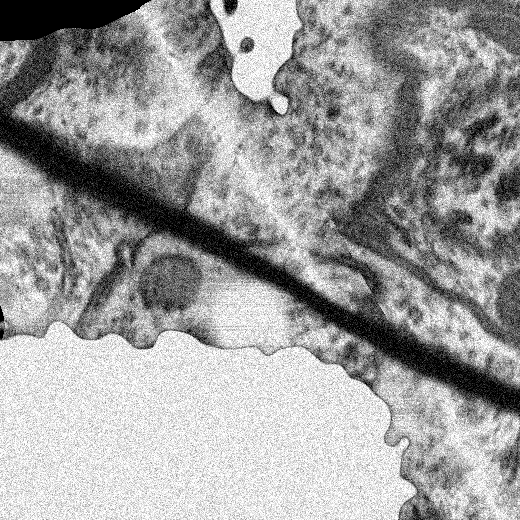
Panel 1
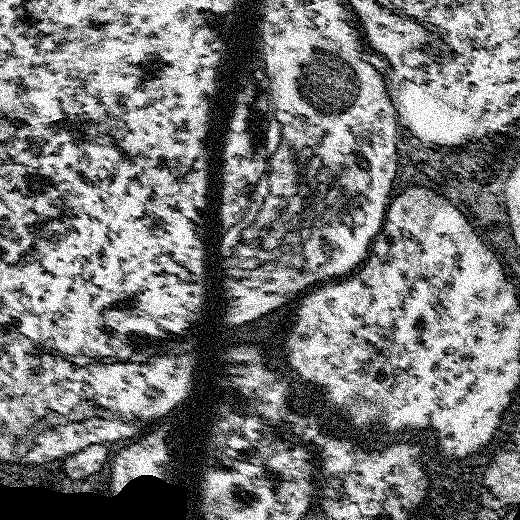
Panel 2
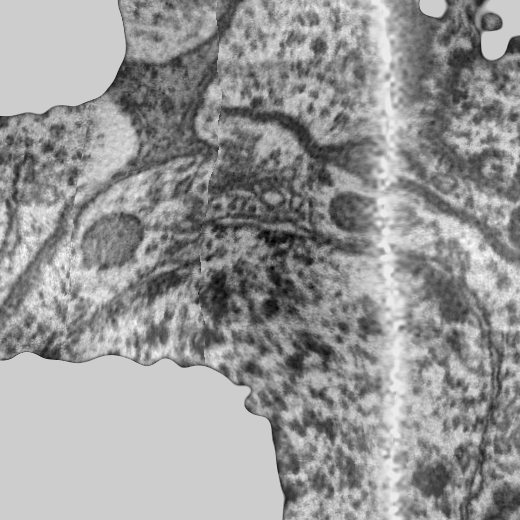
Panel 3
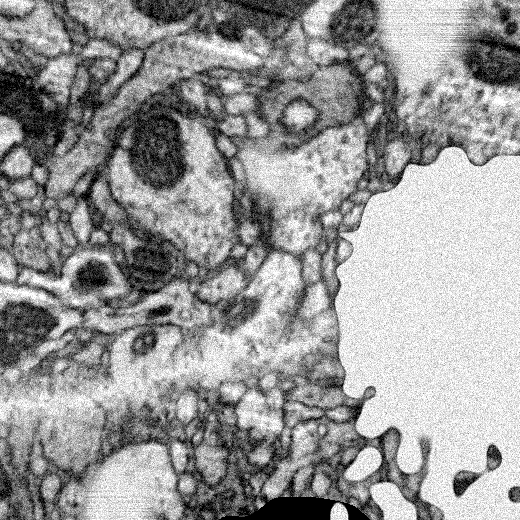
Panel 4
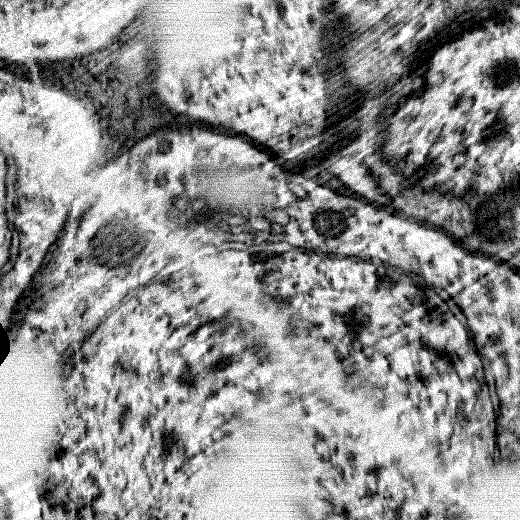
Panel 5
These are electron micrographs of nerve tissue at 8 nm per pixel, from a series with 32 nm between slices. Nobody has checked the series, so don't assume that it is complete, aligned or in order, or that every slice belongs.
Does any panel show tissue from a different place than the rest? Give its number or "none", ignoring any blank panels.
4

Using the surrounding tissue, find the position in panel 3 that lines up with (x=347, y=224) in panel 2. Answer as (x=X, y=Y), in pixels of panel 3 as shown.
(x=250, y=145)

